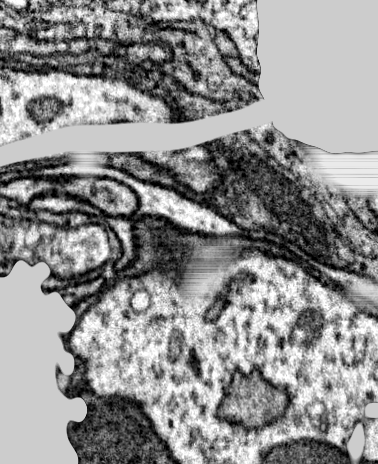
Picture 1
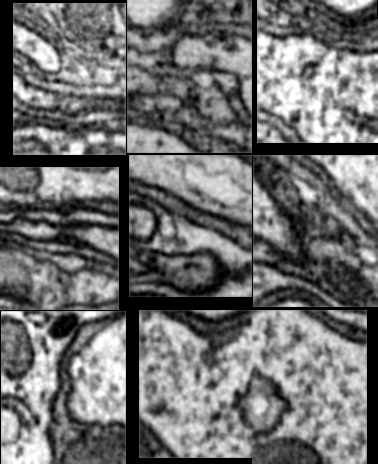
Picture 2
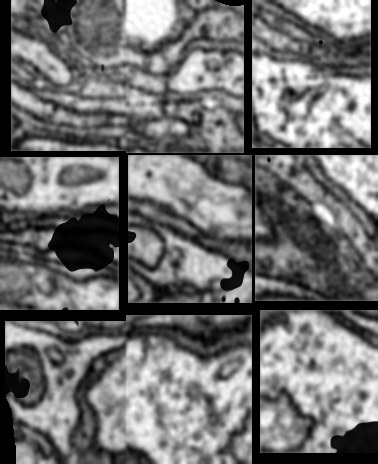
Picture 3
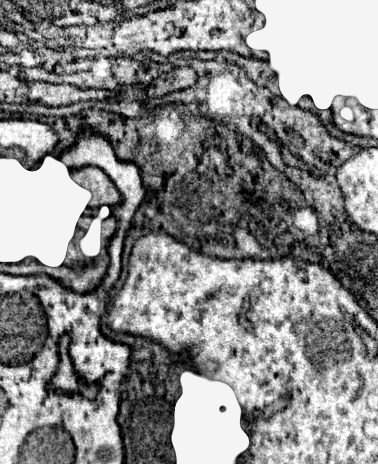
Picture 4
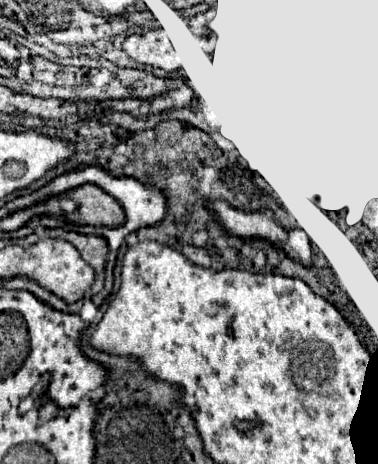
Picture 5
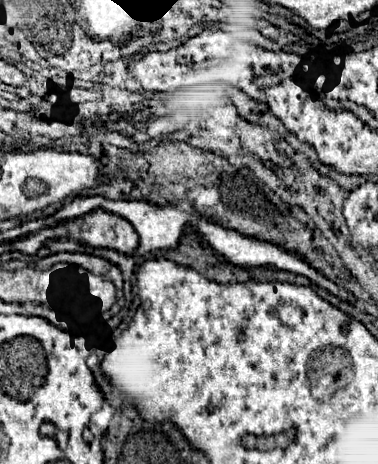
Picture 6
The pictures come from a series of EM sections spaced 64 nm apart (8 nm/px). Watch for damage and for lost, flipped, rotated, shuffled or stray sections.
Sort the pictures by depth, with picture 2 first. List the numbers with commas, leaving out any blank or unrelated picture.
2, 3, 1, 6, 5, 4

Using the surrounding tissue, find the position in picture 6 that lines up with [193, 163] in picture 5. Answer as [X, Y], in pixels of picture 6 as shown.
[194, 181]

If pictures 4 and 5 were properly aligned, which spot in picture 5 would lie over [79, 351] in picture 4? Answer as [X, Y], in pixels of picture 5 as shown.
[62, 365]

